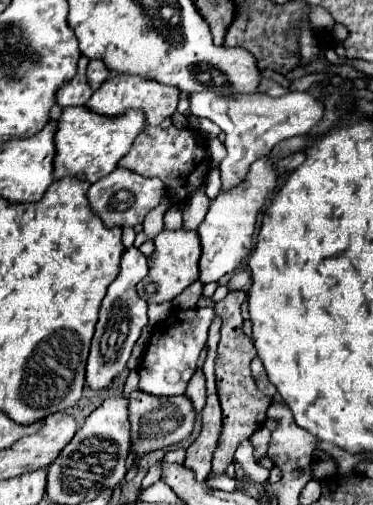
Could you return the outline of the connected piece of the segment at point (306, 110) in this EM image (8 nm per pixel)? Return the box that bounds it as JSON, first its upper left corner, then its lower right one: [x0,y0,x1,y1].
[186,89,324,191]

